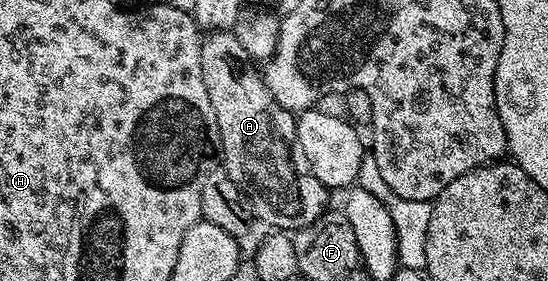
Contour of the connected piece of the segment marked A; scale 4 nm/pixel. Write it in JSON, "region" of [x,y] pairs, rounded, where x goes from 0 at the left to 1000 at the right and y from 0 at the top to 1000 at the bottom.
{"region":[[[423,103],[372,125],[367,157],[370,299],[378,299],[378,345],[385,352],[385,384],[392,384],[392,427],[400,441],[400,562],[414,626],[422,626],[454,701],[462,758],[474,786],[478,776],[491,811],[513,826],[540,826],[595,758],[593,715],[602,680],[580,669],[566,616],[542,609],[535,580],[542,488],[536,395],[505,367],[484,306],[482,274],[471,246],[467,256],[453,235],[458,228],[447,203],[447,178]]]}

